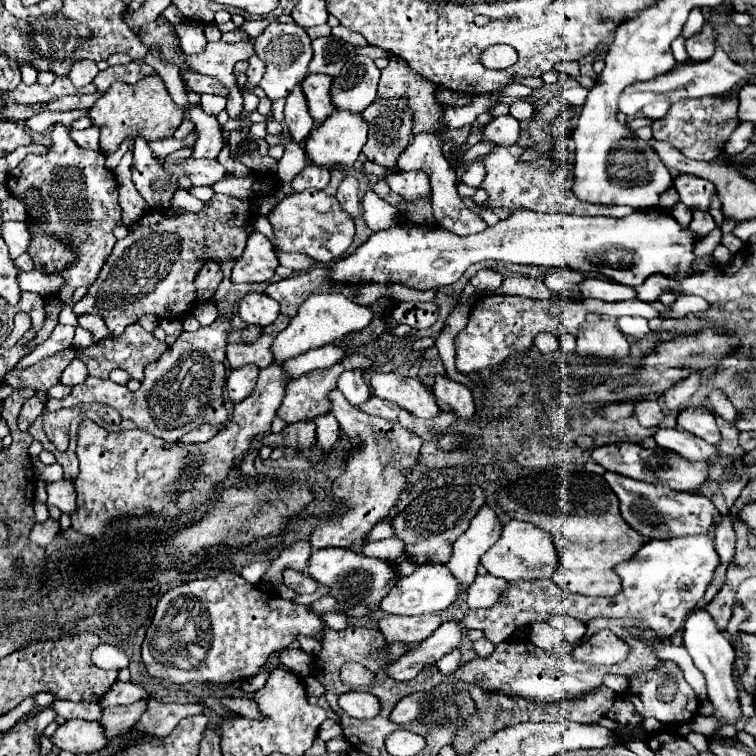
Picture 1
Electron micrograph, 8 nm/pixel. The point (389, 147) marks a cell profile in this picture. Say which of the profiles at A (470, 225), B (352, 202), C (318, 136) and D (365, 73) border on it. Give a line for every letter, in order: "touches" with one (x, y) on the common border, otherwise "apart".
A: touches (403, 150)
B: apart
C: touches (367, 132)
D: touches (369, 104)

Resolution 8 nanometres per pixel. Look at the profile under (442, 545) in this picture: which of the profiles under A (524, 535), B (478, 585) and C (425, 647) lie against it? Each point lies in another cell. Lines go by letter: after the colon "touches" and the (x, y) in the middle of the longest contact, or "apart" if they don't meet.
A: apart
B: apart
C: apart

